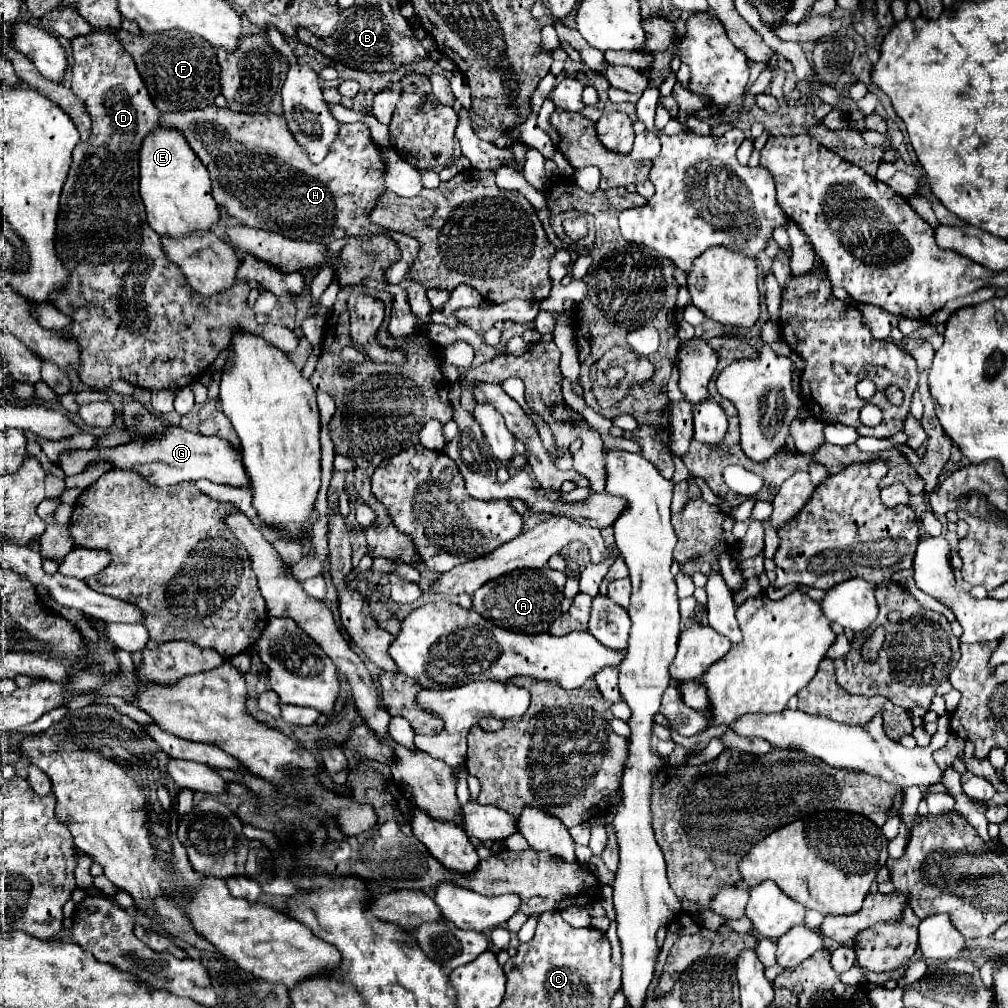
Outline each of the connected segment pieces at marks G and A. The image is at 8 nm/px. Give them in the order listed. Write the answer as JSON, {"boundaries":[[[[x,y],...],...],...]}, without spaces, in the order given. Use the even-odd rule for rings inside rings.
{"boundaries":[[[[173,426],[165,438],[155,438],[153,442],[129,442],[125,446],[115,446],[107,450],[71,450],[63,452],[61,466],[65,476],[75,476],[85,470],[85,466],[93,460],[109,460],[115,468],[129,468],[141,472],[141,476],[155,486],[179,484],[183,480],[199,480],[207,478],[215,484],[229,486],[249,486],[249,476],[245,474],[245,466],[241,466],[241,452],[235,450],[229,442],[217,436],[203,436],[187,432],[179,426]]],[[[549,566],[545,568],[525,568],[505,574],[497,580],[487,582],[481,590],[473,594],[473,610],[481,612],[483,618],[489,618],[495,626],[517,630],[523,634],[547,632],[553,620],[561,614],[565,574]]]]}

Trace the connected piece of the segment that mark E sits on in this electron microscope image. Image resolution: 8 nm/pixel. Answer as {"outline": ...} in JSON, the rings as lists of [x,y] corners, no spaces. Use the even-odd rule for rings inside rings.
{"outline":[[[153,128],[141,142],[139,148],[139,194],[147,210],[147,222],[157,234],[169,234],[171,238],[183,238],[189,230],[211,230],[211,226],[219,220],[217,202],[211,196],[211,180],[209,172],[189,148],[185,136],[177,128]]]}

